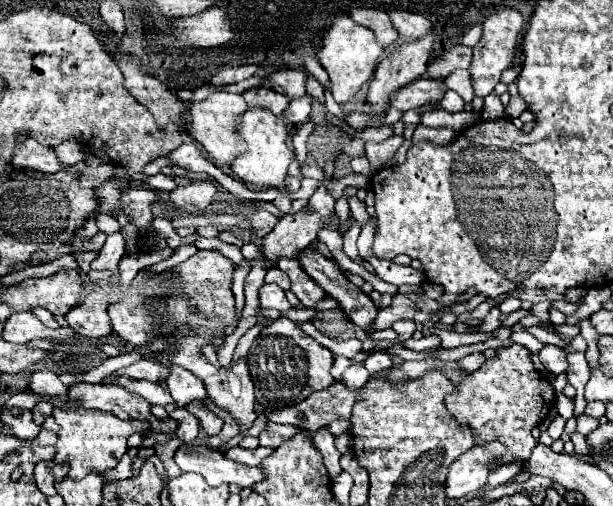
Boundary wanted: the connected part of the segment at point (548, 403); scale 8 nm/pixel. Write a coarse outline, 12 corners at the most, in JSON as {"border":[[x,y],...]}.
{"border":[[520,344],[444,400],[496,466],[526,462],[556,392]]}

